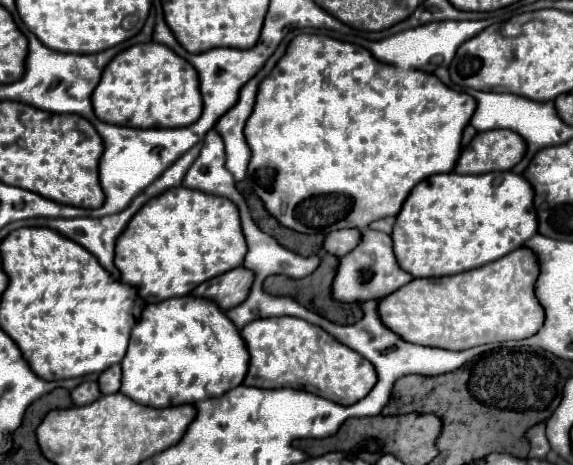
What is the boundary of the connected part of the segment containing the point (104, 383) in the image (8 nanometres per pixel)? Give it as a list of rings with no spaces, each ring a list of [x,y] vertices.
[[[120,365],[108,367],[108,371],[102,371],[100,377],[98,377],[100,391],[102,391],[104,395],[108,395],[108,393],[118,393],[118,391],[120,391],[120,379],[122,379],[122,369],[120,369]]]

